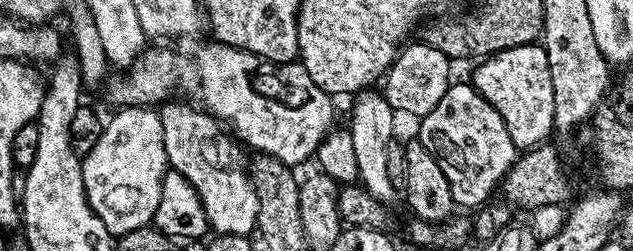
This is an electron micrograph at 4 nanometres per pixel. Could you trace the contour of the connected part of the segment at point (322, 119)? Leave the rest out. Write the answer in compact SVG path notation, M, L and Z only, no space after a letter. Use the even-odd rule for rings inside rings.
M211 41L209 45L198 46L195 50L169 50L166 47L169 45L166 44L151 45L144 49L138 55L138 59L128 67L125 71L126 78L112 79L113 77L111 77L105 83L104 90L106 88L107 92L110 93L111 100L115 102L115 107L118 108L127 106L154 108L159 104L171 101L175 97L174 90L179 90L182 93L179 95L200 104L202 110L217 118L222 124L230 128L234 126L235 131L233 130L233 133L247 147L250 145L254 152L272 156L291 168L298 168L301 162L306 162L309 158L311 161L317 155L318 145L325 140L326 135L335 125L331 95L326 94L312 80L312 76L308 76L301 61L275 64L267 62L260 55L247 50L225 46L223 42Z

